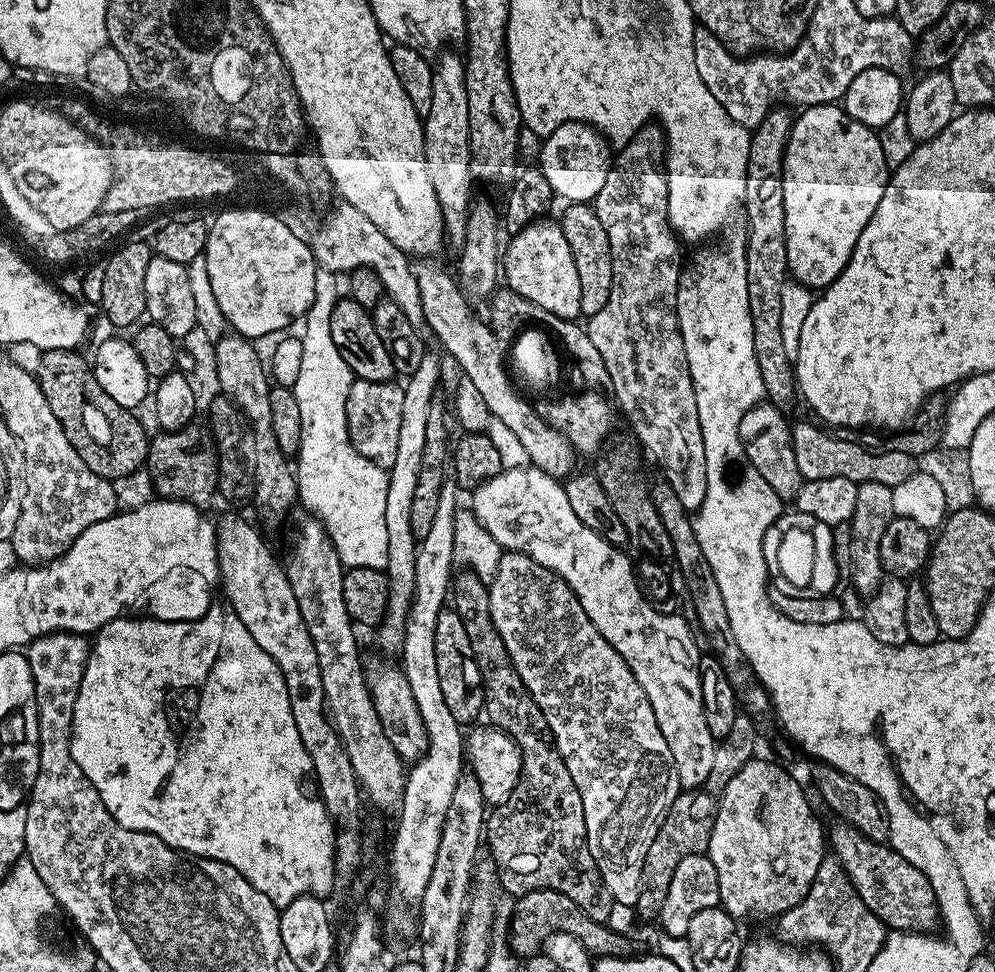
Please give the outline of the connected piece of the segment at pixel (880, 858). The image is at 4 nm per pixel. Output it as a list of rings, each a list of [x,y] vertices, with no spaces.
[[[836,822],[836,825],[826,832],[826,844],[829,849],[834,851],[834,859],[844,868],[844,873],[848,876],[848,881],[854,886],[858,898],[866,902],[866,906],[884,924],[885,929],[897,932],[918,932],[927,933],[932,923],[937,923],[938,909],[936,906],[936,895],[922,870],[918,870],[910,862],[903,859],[901,853],[895,847],[887,848],[889,845],[884,842],[869,840],[867,836],[852,827],[851,824]]]

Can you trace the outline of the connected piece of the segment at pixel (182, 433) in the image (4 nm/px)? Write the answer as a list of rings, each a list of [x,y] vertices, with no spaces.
[[[193,422],[187,424],[185,428],[179,428],[176,432],[166,432],[163,430],[157,431],[157,436],[153,435],[148,441],[148,458],[146,461],[146,473],[152,479],[152,484],[156,487],[155,495],[157,497],[166,499],[166,500],[181,500],[187,504],[192,504],[198,509],[208,510],[208,507],[212,504],[212,499],[217,499],[218,489],[220,487],[220,457],[216,454],[216,444],[212,440],[212,433],[203,423]]]

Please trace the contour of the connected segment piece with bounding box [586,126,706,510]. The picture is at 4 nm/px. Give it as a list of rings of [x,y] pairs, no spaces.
[[[645,126],[641,128],[638,134],[634,134],[631,142],[623,145],[617,151],[620,152],[617,156],[615,153],[606,174],[606,183],[603,184],[602,190],[598,190],[594,207],[599,220],[602,221],[602,227],[606,229],[606,238],[610,238],[610,258],[614,262],[614,286],[612,287],[610,299],[606,301],[606,306],[602,306],[602,310],[598,310],[598,314],[587,317],[586,327],[590,334],[590,342],[594,342],[594,347],[598,350],[598,354],[602,354],[602,362],[606,362],[606,374],[610,374],[610,382],[612,383],[611,395],[613,397],[616,395],[620,399],[620,408],[624,411],[629,424],[632,426],[633,433],[631,432],[631,435],[635,437],[639,447],[647,455],[649,452],[660,463],[660,468],[664,471],[661,472],[663,479],[668,480],[670,486],[674,486],[674,494],[678,494],[678,498],[682,498],[682,506],[695,510],[702,506],[702,502],[706,498],[706,446],[702,442],[702,426],[698,422],[698,402],[694,394],[692,375],[688,369],[686,346],[682,342],[682,330],[676,317],[676,295],[680,289],[680,274],[682,271],[682,263],[680,264],[680,247],[682,247],[682,244],[668,224],[668,178],[662,171],[661,165],[660,168],[656,165],[656,155],[659,152],[661,155],[664,143],[664,133],[659,127]]]

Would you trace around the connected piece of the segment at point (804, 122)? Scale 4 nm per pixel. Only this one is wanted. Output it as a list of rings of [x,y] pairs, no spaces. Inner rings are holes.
[[[839,103],[815,104],[812,108],[804,108],[801,113],[801,116],[797,115],[792,121],[790,138],[784,151],[782,198],[786,206],[786,258],[788,259],[788,272],[791,279],[792,276],[796,279],[793,281],[797,285],[813,290],[823,290],[829,288],[836,281],[838,274],[842,274],[842,270],[850,262],[850,254],[854,250],[858,238],[862,238],[862,230],[866,230],[866,222],[870,222],[870,218],[874,218],[874,210],[878,210],[878,202],[882,202],[882,194],[888,185],[890,169],[882,154],[882,142],[879,135],[862,122],[850,118],[850,114],[846,114]]]

